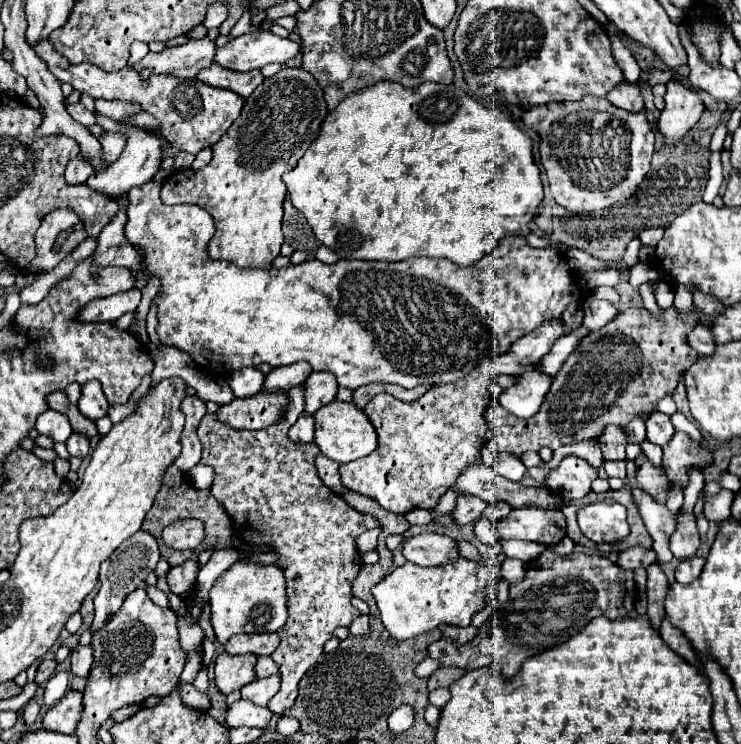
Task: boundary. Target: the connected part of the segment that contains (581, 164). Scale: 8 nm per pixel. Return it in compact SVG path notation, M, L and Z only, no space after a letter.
M586 96L580 102L524 110L522 120L538 132L540 160L550 182L550 192L570 214L594 214L598 208L624 202L650 170L654 132L644 112L622 112L610 106L606 98Z

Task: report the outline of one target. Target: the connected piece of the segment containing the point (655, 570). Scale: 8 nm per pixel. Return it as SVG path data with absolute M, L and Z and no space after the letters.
M652 564L648 570L648 620L658 632L664 620L664 600L668 594L668 580L658 564Z

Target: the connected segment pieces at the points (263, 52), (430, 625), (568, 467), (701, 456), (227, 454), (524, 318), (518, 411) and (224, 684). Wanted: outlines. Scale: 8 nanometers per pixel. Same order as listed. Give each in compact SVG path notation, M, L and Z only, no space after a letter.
M260 30L230 40L226 46L218 48L218 56L214 60L230 70L248 72L272 62L286 64L298 54L300 54L298 42L290 38L280 38L268 30Z
M458 560L458 564L446 564L436 568L422 568L406 562L404 566L392 570L384 580L380 580L372 594L380 610L380 620L386 630L396 640L408 640L418 634L430 632L440 624L470 626L472 616L486 602L486 588L492 584L494 574L482 562Z
M566 456L556 468L550 470L546 486L560 500L578 500L590 492L594 478L598 478L598 472L586 460Z
M676 432L672 440L664 446L664 470L666 476L672 480L672 484L688 482L688 468L698 466L704 468L710 464L710 454L704 452L696 442L688 438L688 434Z
M294 388L294 392L288 392L288 406L282 420L264 430L234 430L228 424L218 422L214 414L206 414L198 426L198 438L204 444L200 464L208 464L216 470L216 478L210 492L216 496L218 502L222 502L228 516L234 518L236 536L246 538L250 546L270 548L278 556L276 566L282 568L286 576L288 620L278 630L280 646L272 652L272 660L280 666L280 678L282 678L282 688L268 704L268 708L274 714L282 714L286 708L294 704L300 678L318 660L318 656L324 650L324 642L334 634L334 630L338 626L350 626L360 616L360 612L350 604L352 582L362 568L360 552L356 548L356 538L362 532L380 526L380 522L374 516L354 510L352 506L346 504L342 496L332 492L322 482L316 470L316 456L320 454L316 444L300 446L286 436L286 430L294 424L294 420L298 420L302 408L304 408L304 392L302 388Z
M150 180L138 188L132 188L128 192L128 224L126 224L126 238L134 244L140 246L140 250L146 256L146 270L148 276L156 274L160 276L162 282L162 298L158 300L158 338L164 344L176 346L184 352L188 352L192 356L192 360L202 366L204 370L218 374L218 364L224 366L226 372L230 372L230 368L244 368L244 366L258 366L262 362L270 364L270 366L288 366L294 362L308 362L312 366L312 370L326 370L332 372L338 380L340 386L356 390L360 386L372 384L372 382L390 382L390 384L398 384L402 388L416 388L420 384L432 386L432 384L448 384L448 382L456 382L462 376L466 376L470 370L474 370L476 366L502 356L508 352L510 344L516 342L518 338L534 332L542 322L552 322L552 320L560 320L562 312L566 310L566 306L570 302L582 302L584 300L584 290L578 284L576 272L570 270L564 254L560 254L558 250L552 248L532 248L526 242L526 236L518 234L518 236L510 236L506 240L498 242L498 248L490 254L484 256L482 260L478 260L478 264L472 264L470 268L458 268L454 262L450 260L442 260L442 258L422 258L422 260L402 260L402 262L360 262L360 260L338 260L336 264L324 264L320 260L306 260L304 264L298 266L288 266L288 268L270 268L270 270L260 270L260 268L238 268L232 262L224 262L224 260L210 260L206 256L206 238L212 238L216 228L212 222L212 216L206 214L200 206L194 204L176 204L176 206L168 206L162 202L160 198L160 188L162 184L158 180Z
M534 364L528 372L518 376L512 388L502 392L498 402L516 418L530 418L538 412L548 388L550 378L538 370L538 364Z
M220 654L216 658L216 686L222 694L230 694L234 690L240 690L242 686L256 680L256 656L244 654L244 656L232 656L232 654Z

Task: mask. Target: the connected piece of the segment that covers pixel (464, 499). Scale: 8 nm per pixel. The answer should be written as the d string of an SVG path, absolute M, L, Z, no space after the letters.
M460 496L456 508L452 510L452 516L454 516L456 524L470 524L482 516L486 506L488 506L488 502L478 496Z

